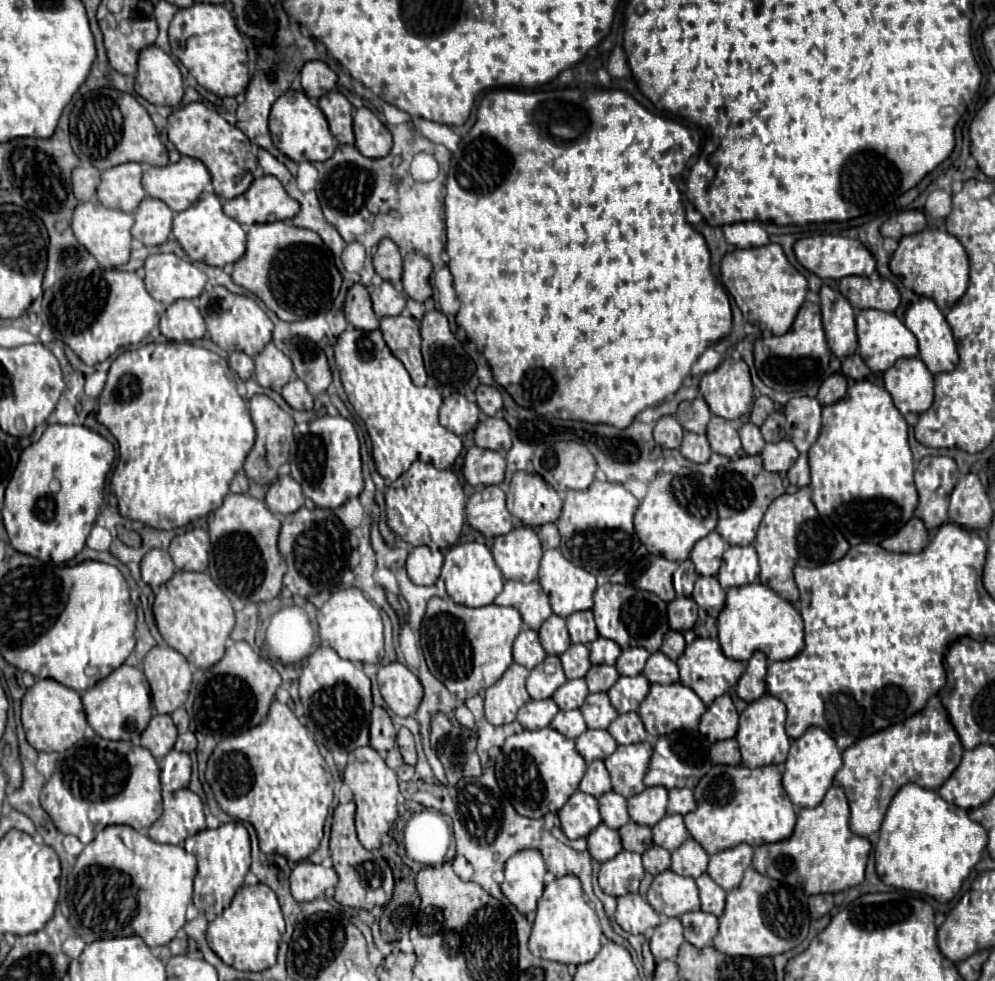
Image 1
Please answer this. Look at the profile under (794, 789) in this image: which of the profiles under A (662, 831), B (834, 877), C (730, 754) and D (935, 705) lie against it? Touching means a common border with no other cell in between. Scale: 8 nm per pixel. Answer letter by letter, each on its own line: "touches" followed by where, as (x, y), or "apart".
A: apart
B: touches (819, 802)
C: apart
D: touches (839, 768)

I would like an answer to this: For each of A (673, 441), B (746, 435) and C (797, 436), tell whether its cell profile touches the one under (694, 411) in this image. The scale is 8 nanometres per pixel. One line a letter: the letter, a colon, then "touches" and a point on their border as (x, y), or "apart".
A: touches (679, 423)
B: apart
C: apart

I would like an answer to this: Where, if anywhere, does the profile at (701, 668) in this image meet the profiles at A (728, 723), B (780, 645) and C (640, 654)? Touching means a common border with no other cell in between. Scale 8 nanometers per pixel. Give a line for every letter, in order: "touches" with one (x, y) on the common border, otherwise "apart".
A: touches (716, 698)
B: touches (726, 655)
C: apart

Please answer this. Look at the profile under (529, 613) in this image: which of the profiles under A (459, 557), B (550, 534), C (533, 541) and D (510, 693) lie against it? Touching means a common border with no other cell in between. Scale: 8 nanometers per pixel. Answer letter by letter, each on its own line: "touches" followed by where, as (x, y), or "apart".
A: touches (499, 592)
B: apart
C: touches (521, 580)
D: apart

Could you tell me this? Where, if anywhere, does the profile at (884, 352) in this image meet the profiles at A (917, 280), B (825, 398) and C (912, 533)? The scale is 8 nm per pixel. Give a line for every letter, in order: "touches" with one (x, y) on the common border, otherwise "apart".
A: apart
B: apart
C: apart

